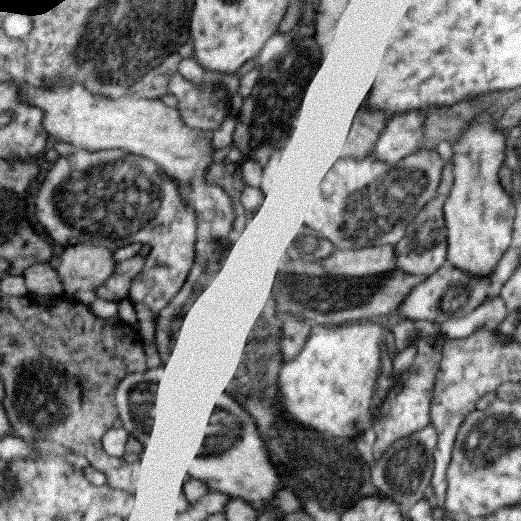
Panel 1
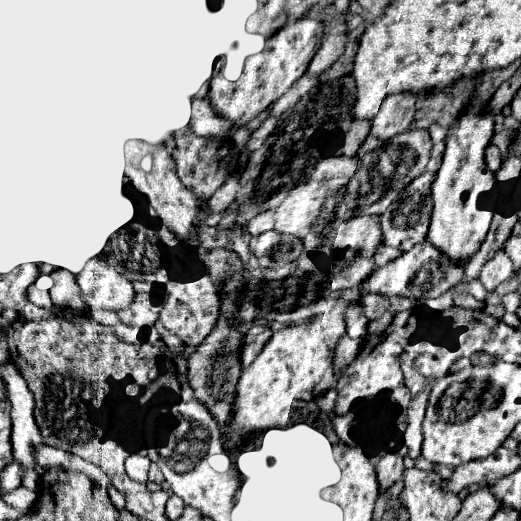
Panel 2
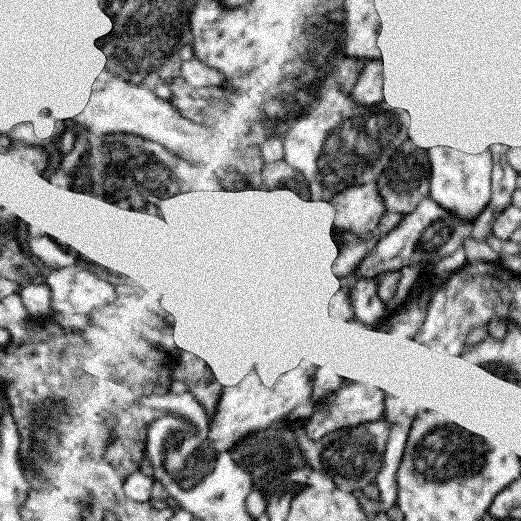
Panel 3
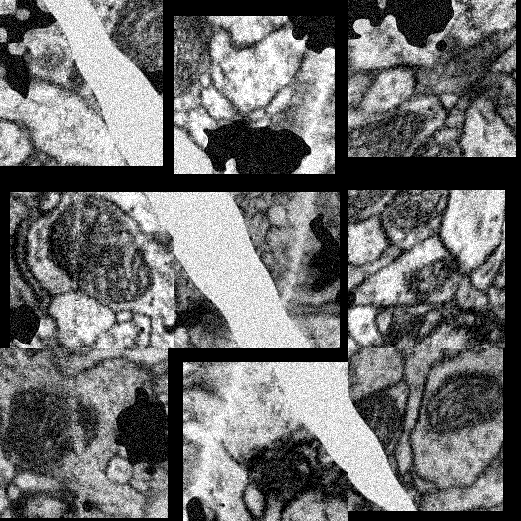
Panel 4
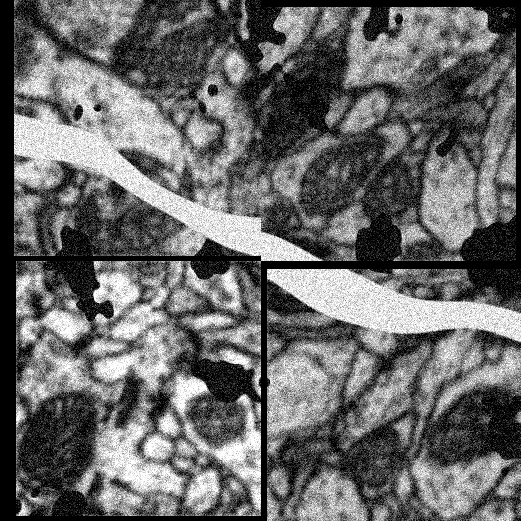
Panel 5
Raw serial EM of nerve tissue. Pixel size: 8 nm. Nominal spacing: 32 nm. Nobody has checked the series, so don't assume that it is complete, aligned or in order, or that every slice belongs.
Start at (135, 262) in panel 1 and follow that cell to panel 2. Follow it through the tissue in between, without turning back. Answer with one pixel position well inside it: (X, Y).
(144, 314)

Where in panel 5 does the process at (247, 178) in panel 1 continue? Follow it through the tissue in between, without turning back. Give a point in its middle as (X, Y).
(261, 184)

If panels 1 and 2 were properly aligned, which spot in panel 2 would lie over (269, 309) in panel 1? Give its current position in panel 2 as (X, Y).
(240, 318)

